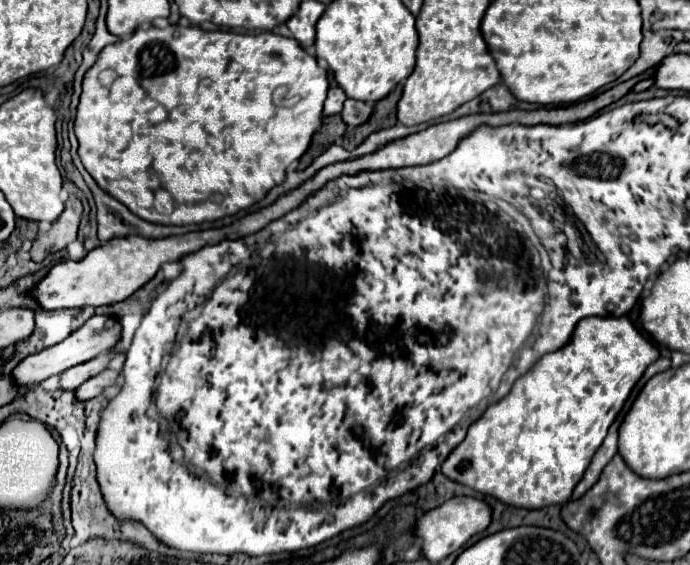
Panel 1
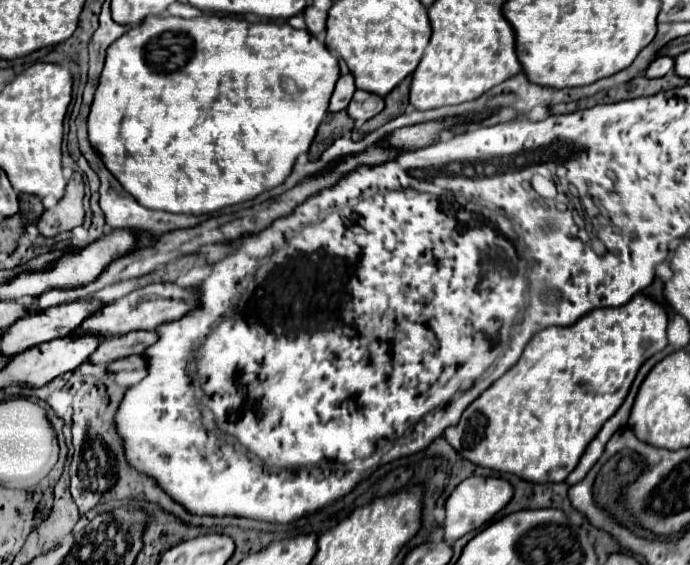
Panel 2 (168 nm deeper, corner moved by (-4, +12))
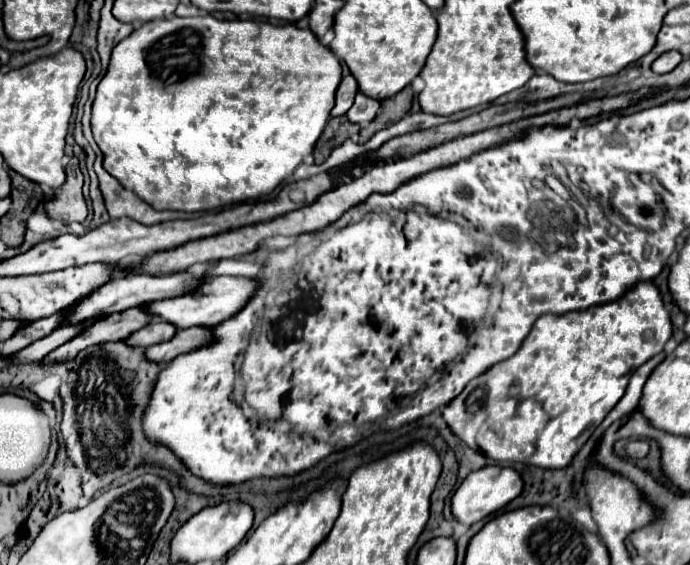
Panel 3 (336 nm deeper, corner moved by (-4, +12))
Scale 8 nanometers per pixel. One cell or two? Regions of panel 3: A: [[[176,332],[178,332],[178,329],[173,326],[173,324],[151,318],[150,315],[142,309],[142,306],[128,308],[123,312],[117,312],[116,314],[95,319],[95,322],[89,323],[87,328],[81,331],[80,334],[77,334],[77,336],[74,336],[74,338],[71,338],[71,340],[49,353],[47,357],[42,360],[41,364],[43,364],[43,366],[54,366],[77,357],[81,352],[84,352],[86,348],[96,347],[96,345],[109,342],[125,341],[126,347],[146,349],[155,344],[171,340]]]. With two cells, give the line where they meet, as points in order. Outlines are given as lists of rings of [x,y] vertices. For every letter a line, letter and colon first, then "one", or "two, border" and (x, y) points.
A: two, border (151, 318), (137, 328), (123, 340)

